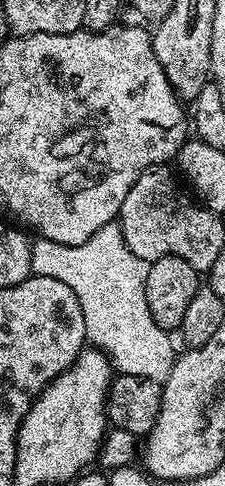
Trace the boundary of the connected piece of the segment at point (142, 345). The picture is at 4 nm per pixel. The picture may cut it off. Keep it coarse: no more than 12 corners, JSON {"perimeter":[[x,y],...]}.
{"perimeter":[[118,222],[81,245],[36,238],[31,274],[77,293],[87,343],[162,383],[177,358]]}

